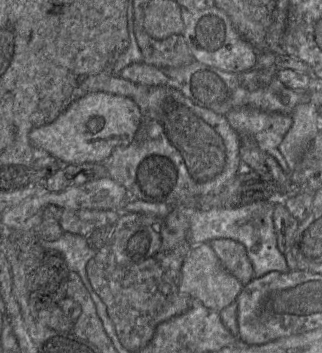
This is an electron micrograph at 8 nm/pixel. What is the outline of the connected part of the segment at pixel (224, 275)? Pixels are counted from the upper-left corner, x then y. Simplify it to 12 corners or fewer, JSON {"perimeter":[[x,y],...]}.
{"perimeter":[[209,243],[193,245],[179,291],[220,312],[242,283]]}

